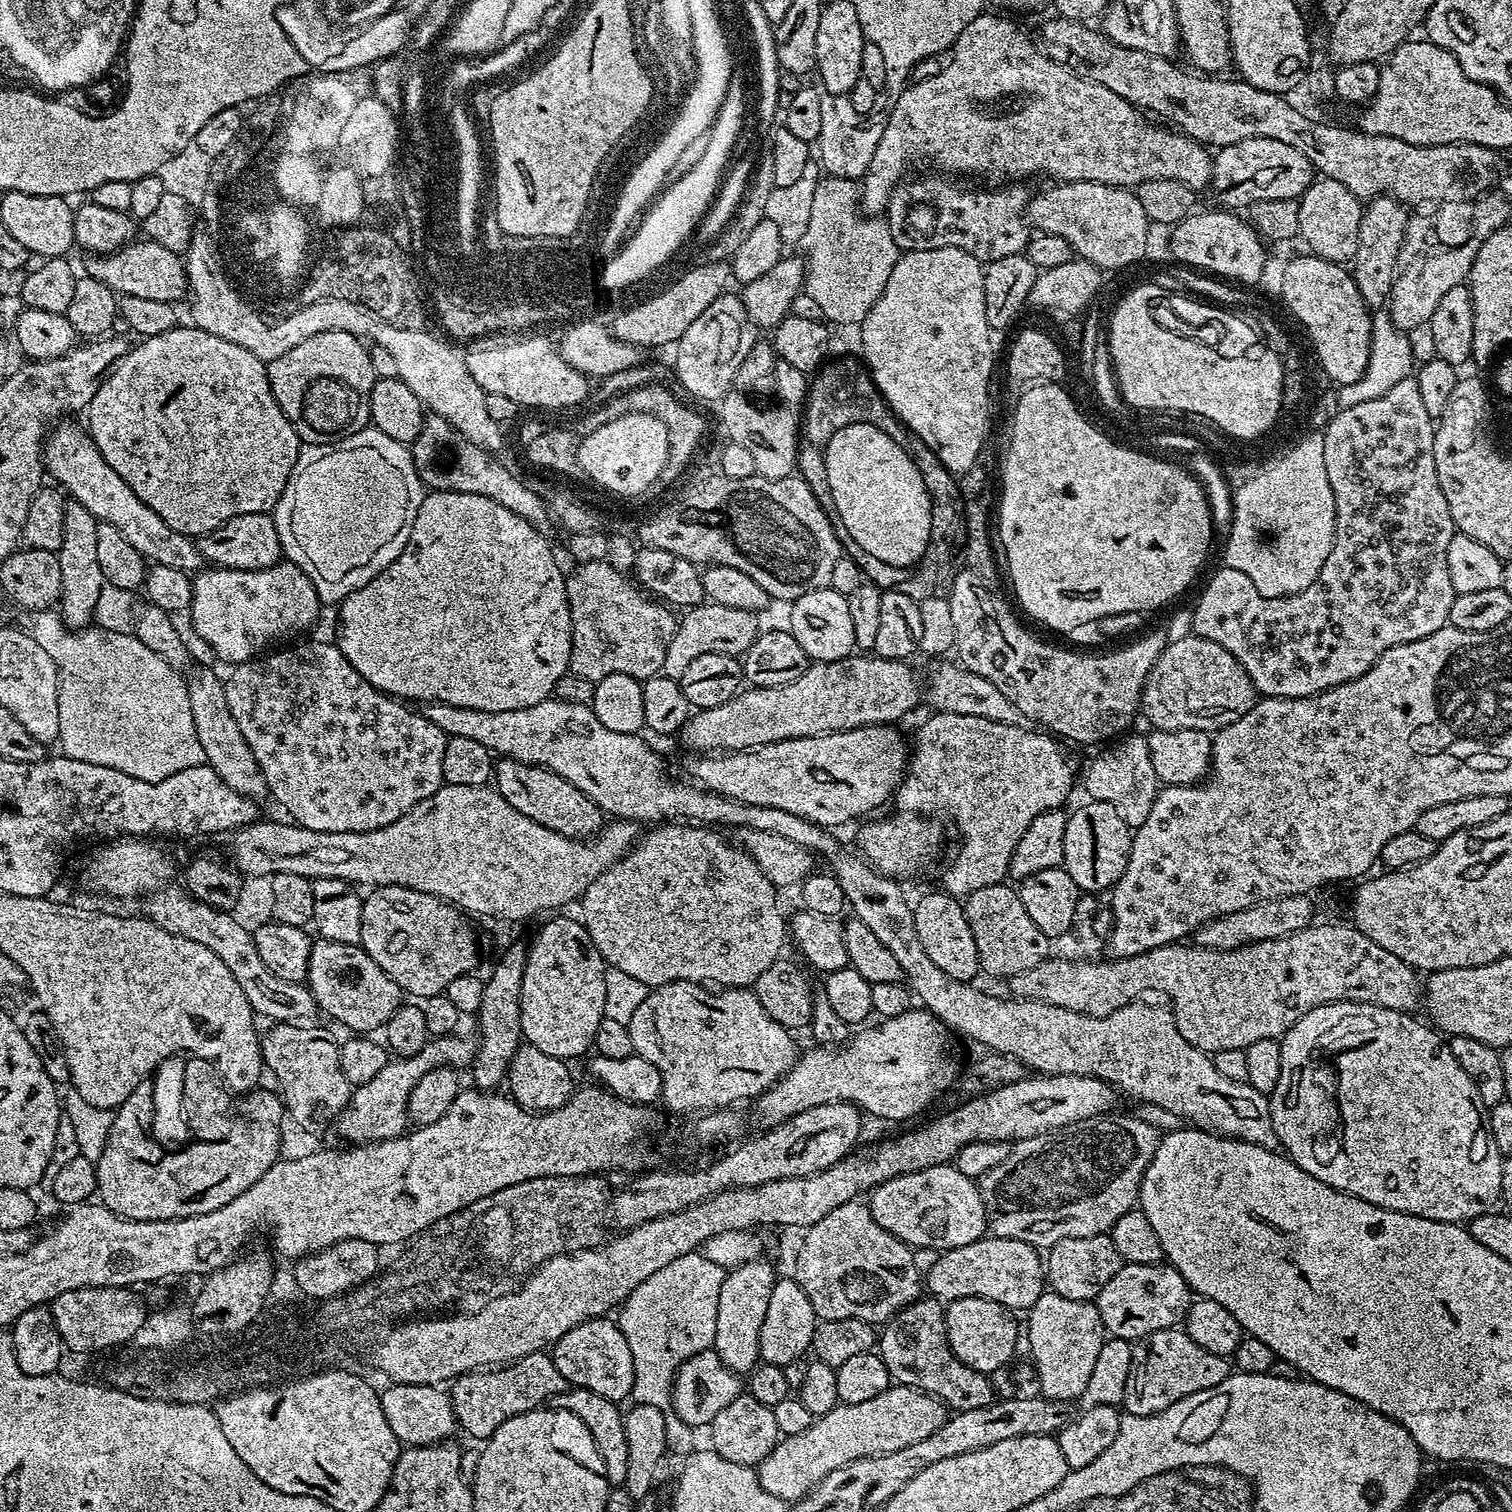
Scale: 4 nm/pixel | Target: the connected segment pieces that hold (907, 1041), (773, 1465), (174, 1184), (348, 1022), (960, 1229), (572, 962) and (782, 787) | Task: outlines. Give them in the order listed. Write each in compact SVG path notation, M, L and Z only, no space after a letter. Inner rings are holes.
M916 1006L906 1014L898 1014L889 1020L881 1019L879 1023L880 1028L861 1027L857 1036L855 1033L839 1046L812 1046L809 1052L801 1051L792 1069L765 1089L755 1101L760 1111L759 1127L773 1128L802 1110L810 1110L810 1106L822 1106L835 1100L847 1100L849 1104L855 1104L861 1113L868 1115L869 1112L880 1120L908 1120L957 1083L956 1060L948 1053L950 1029L938 1017Z
M893 1383L886 1390L882 1390L882 1394L870 1398L870 1402L839 1403L834 1410L830 1410L830 1414L815 1417L811 1426L802 1434L780 1439L774 1446L774 1450L770 1450L770 1454L758 1466L760 1484L770 1494L795 1502L803 1498L818 1482L822 1482L826 1474L834 1474L834 1470L858 1458L875 1456L878 1452L897 1452L902 1450L902 1446L914 1446L914 1442L922 1442L922 1438L927 1438L929 1434L934 1434L934 1430L941 1428L945 1419L945 1405L941 1404L935 1396L905 1384Z
M189 1059L185 1066L184 1110L191 1135L200 1141L179 1150L165 1151L165 1156L160 1156L162 1148L152 1136L154 1094L147 1083L139 1084L134 1094L115 1109L106 1146L94 1162L99 1203L122 1218L142 1222L190 1218L226 1206L226 1202L250 1190L250 1186L254 1186L254 1182L258 1182L258 1178L262 1178L262 1174L281 1159L280 1123L285 1123L286 1109L281 1097L272 1092L260 1086L250 1092L233 1094L224 1087L224 1081L209 1060Z
M317 939L310 950L306 987L312 991L317 1009L345 1024L352 1034L372 1034L375 1028L376 1031L383 1029L402 1003L402 993L394 978L390 978L359 944Z
M952 1162L935 1164L882 1182L872 1189L867 1205L874 1222L878 1222L882 1230L894 1234L894 1238L913 1250L970 1246L970 1242L984 1239L989 1231L988 1211L982 1202L979 1183L962 1174Z
M556 914L548 918L553 920L546 921L537 930L532 944L527 945L526 970L522 974L520 1031L523 1039L529 1044L538 1046L542 1054L550 1054L550 1058L572 1062L575 1056L589 1055L594 1045L594 1034L598 1034L598 1022L602 1022L605 1018L608 968L602 954L598 954L598 946L590 942L590 934L584 929L583 923L579 919L571 920L568 916L560 915L564 914Z
M864 724L860 728L851 728L850 730L846 730L845 732L828 732L826 733L825 736L807 736L806 738L794 738L793 740L783 740L782 742L774 742L773 744L764 744L761 746L761 748L743 748L741 752L722 752L719 754L700 754L697 755L695 758L696 760L692 760L688 764L688 772L687 775L691 777L693 781L699 787L701 788L706 788L710 792L717 792L718 794L722 794L726 798L734 798L738 802L750 802L750 806L778 806L778 810L787 810L788 813L790 814L798 814L798 818L807 818L810 822L814 822L815 824L820 824L822 825L823 828L827 828L829 830L836 830L836 827L839 826L839 824L848 824L851 822L851 820L856 820L859 821L861 818L867 817L869 814L867 812L872 812L875 810L875 808L880 808L883 806L884 803L891 801L893 799L894 793L896 791L896 788L900 784L901 780L904 778L905 771L908 767L908 761L910 759L910 744L909 741L904 741L904 736L902 733L899 732L899 727L890 725L890 724Z

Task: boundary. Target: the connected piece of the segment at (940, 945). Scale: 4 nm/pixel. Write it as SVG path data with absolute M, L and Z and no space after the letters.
M937 890L928 892L920 901L915 901L914 911L918 938L922 938L922 950L930 954L930 962L934 962L942 974L950 974L950 978L975 981L975 976L980 972L980 959L978 948L974 946L974 934L970 934L970 922L966 922L963 903L957 897Z

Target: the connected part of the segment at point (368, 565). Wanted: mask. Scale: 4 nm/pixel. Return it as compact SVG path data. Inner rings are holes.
M369 426L352 436L347 436L345 440L339 441L338 446L336 444L304 444L298 454L298 462L294 462L290 482L286 482L286 490L282 490L282 498L277 502L271 517L278 530L281 553L291 563L298 565L306 574L306 578L310 578L310 582L314 582L314 590L318 594L321 605L336 606L347 596L354 594L354 590L366 586L366 582L370 582L370 578L377 576L386 566L390 566L390 562L394 562L394 558L398 558L398 554L410 538L414 518L418 518L418 506L422 506L425 495L426 489L421 484L420 475L416 473L416 467L412 461L411 447L402 442L394 442L394 438L390 438L390 434L382 434L382 430Z

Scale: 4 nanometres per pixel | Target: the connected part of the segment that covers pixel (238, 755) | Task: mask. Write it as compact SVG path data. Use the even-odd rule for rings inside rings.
M197 667L197 672L187 677L188 697L190 698L190 714L194 714L194 730L198 734L198 742L202 742L205 761L230 786L230 790L238 790L238 794L253 798L268 796L266 780L258 762L254 762L254 754L250 754L250 746L246 746L246 738L242 738L242 730L238 730L238 722L234 722L234 714L230 714L230 706L226 706L224 680L216 677L211 667Z

